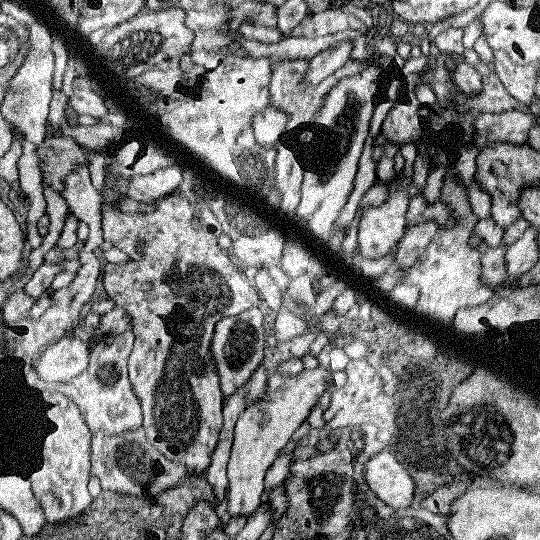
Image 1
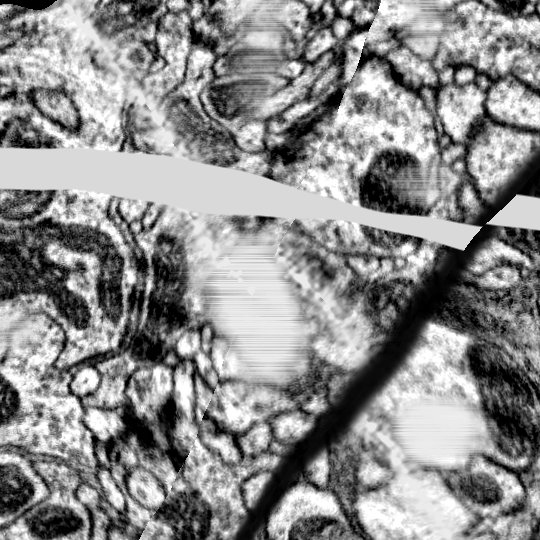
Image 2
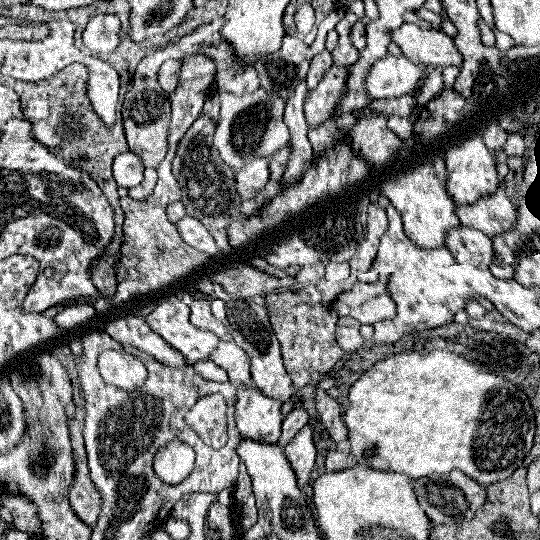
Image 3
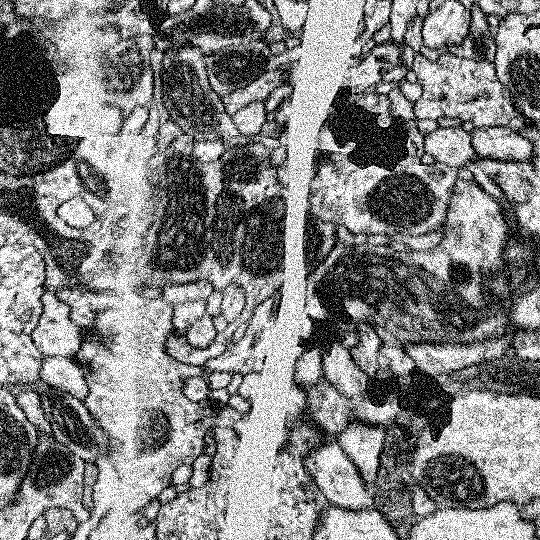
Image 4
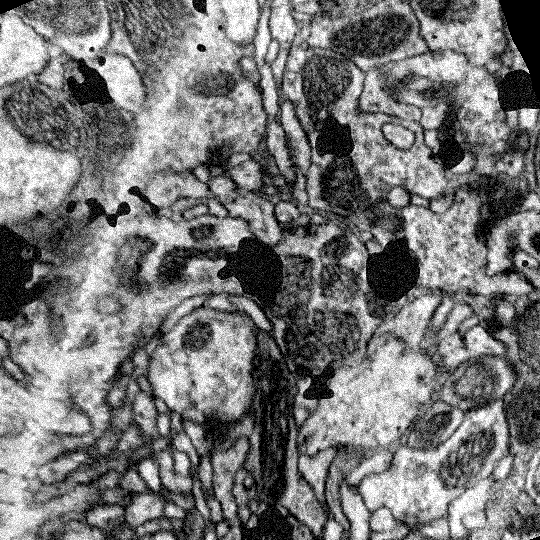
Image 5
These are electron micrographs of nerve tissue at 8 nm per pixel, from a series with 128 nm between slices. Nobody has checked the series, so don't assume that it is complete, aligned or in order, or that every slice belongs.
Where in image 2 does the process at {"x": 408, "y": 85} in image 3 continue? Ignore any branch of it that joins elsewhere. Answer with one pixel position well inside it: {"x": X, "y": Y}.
{"x": 388, "y": 11}

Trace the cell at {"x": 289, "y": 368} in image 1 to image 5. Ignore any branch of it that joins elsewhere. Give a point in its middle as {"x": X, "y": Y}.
{"x": 247, "y": 207}

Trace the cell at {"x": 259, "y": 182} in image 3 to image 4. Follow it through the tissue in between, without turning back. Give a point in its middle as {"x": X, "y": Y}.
{"x": 250, "y": 120}

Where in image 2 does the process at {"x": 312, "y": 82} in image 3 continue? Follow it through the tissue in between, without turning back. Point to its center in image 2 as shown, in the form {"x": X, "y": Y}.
{"x": 323, "y": 43}

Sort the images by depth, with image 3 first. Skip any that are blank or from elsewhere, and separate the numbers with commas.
3, 2, 4, 5, 1

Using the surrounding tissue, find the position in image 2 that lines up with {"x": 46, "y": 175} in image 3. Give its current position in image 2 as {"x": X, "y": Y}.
{"x": 58, "y": 235}

